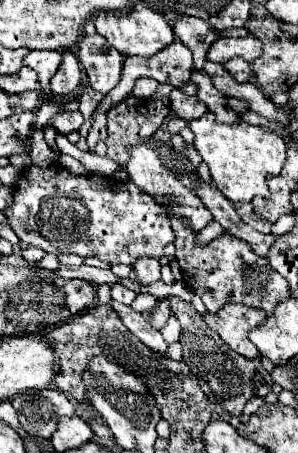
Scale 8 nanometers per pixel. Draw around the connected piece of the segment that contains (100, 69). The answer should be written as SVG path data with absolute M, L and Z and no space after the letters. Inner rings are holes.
M84 35L78 43L78 59L84 65L94 91L106 95L118 85L124 57L102 39L102 35Z

